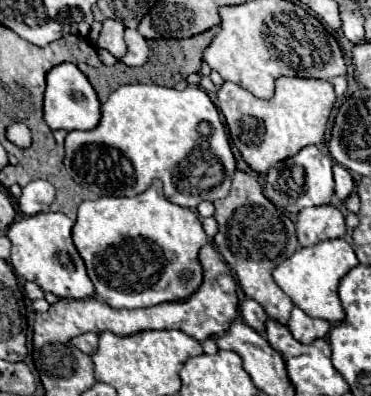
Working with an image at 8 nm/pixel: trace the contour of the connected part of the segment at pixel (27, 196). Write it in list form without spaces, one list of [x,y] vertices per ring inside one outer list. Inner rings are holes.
[[[37,179],[31,181],[27,187],[23,187],[23,193],[19,197],[19,209],[25,215],[37,215],[43,211],[49,211],[49,205],[55,199],[55,189],[51,183]]]

